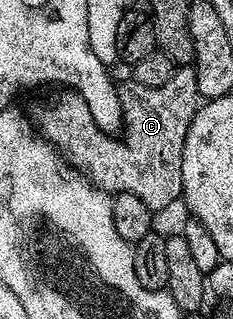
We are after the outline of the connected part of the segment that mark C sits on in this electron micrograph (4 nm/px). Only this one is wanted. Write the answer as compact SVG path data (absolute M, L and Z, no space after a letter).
M191 66L176 67L173 78L169 78L169 82L165 82L165 86L150 88L149 86L141 86L134 82L128 83L128 85L128 88L125 88L125 86L119 88L119 101L123 107L123 126L121 129L121 137L123 136L123 140L115 140L119 138L100 130L97 126L97 122L93 120L93 114L89 112L89 106L85 102L85 98L74 90L60 91L63 93L61 93L52 104L47 104L44 108L37 109L35 116L33 115L33 124L39 135L42 136L48 144L52 144L56 150L62 153L62 155L69 161L71 167L74 168L75 171L83 173L83 175L91 181L94 187L97 187L108 194L114 194L116 192L120 192L121 194L134 194L136 198L141 198L141 202L145 202L145 206L151 208L152 213L159 214L159 211L161 211L162 208L169 207L174 200L178 201L183 195L183 183L181 182L181 154L185 150L185 134L189 134L189 126L195 117L195 110L200 107L201 104L201 97L197 90L195 69Z

